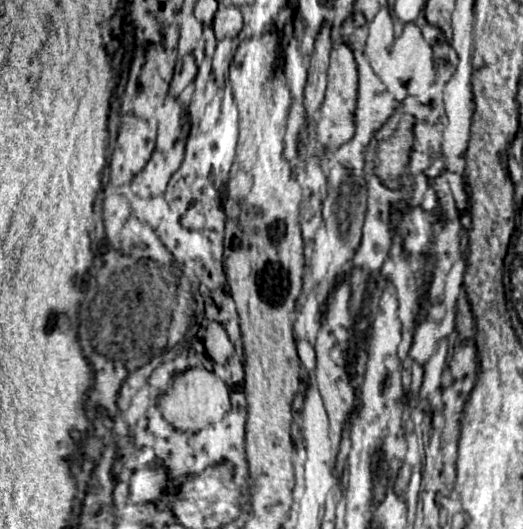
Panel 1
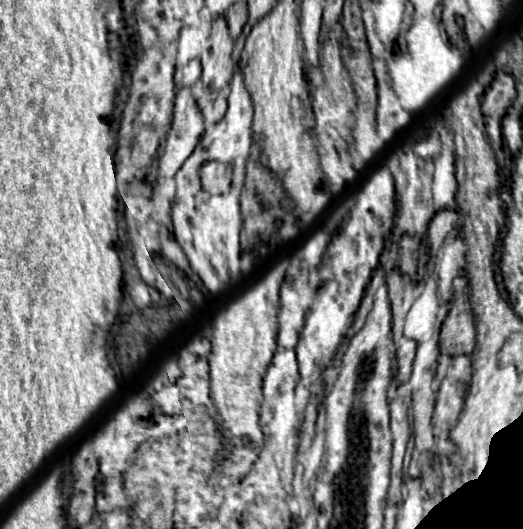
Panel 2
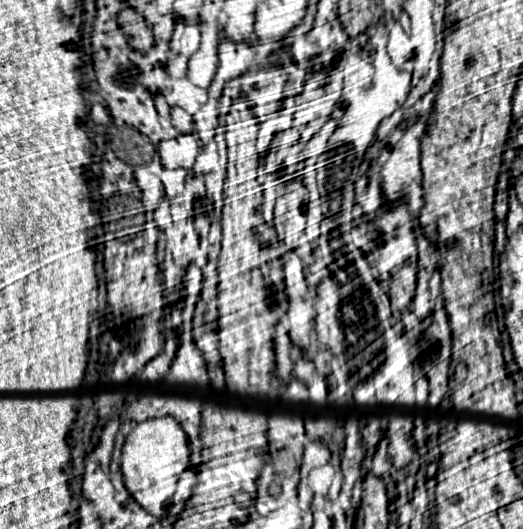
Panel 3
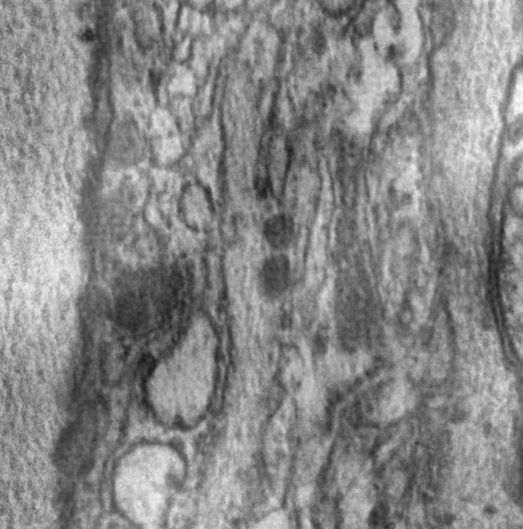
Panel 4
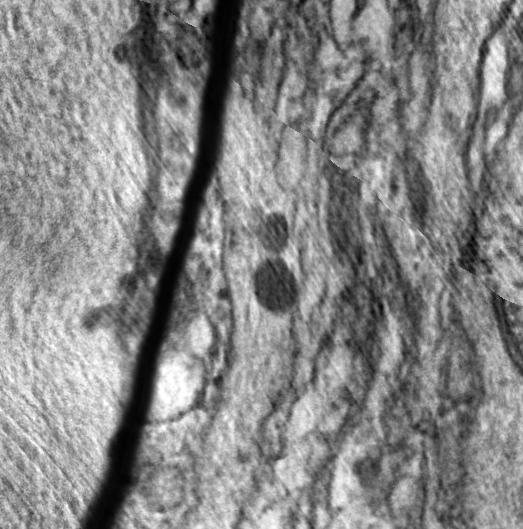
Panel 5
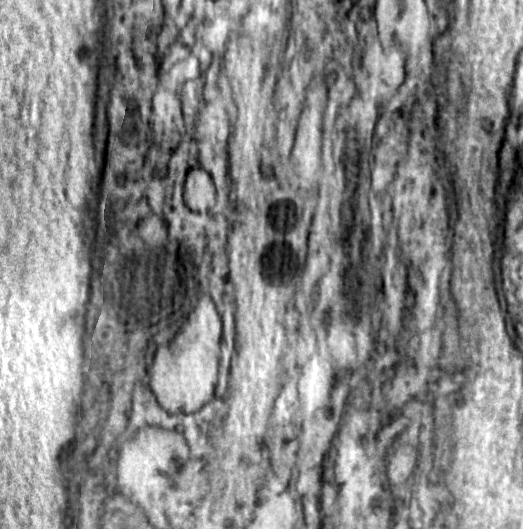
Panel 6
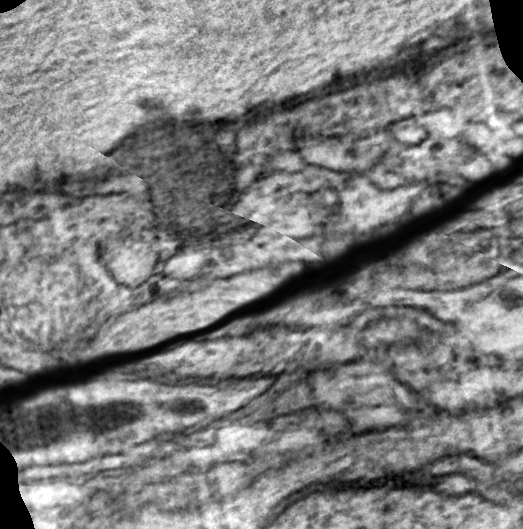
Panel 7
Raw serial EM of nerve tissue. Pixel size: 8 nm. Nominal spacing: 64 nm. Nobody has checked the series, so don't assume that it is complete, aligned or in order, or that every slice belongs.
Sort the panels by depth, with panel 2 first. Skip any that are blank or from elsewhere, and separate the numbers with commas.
2, 7, 1, 5, 6, 4, 3

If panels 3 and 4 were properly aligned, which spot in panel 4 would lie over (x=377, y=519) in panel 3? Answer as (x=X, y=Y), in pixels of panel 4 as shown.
(x=363, y=526)

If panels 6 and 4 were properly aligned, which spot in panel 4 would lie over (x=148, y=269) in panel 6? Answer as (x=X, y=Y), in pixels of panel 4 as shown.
(x=145, y=285)

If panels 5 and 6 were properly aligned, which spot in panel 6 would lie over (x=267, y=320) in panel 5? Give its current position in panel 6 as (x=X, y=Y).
(x=271, y=299)

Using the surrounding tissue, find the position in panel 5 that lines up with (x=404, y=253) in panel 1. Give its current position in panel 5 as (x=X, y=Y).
(x=401, y=273)

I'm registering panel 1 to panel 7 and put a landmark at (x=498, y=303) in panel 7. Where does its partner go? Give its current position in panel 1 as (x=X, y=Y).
(x=385, y=68)

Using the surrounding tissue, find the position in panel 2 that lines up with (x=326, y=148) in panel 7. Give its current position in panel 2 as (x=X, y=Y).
(x=166, y=155)

